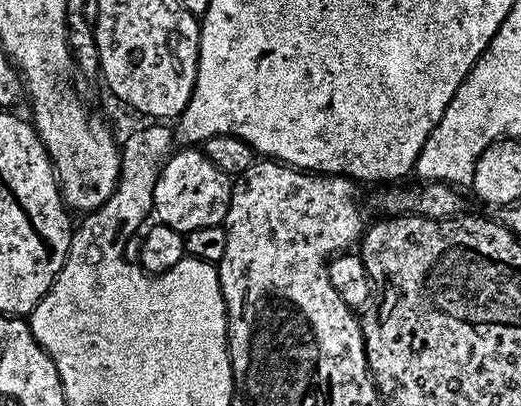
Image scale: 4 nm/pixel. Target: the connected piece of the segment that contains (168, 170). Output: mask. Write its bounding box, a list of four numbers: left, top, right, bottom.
[149,148,232,235]

